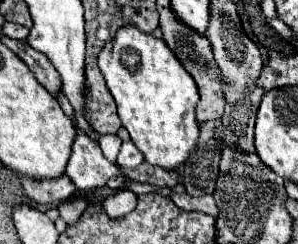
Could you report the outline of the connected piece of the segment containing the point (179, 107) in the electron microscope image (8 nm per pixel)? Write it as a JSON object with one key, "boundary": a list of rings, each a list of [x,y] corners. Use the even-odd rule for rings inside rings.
{"boundary":[[[123,26],[101,50],[99,68],[117,102],[119,118],[131,134],[133,144],[143,152],[145,162],[165,170],[181,166],[197,148],[199,124],[195,120],[195,106],[199,92],[193,78],[165,42],[135,26]]]}

